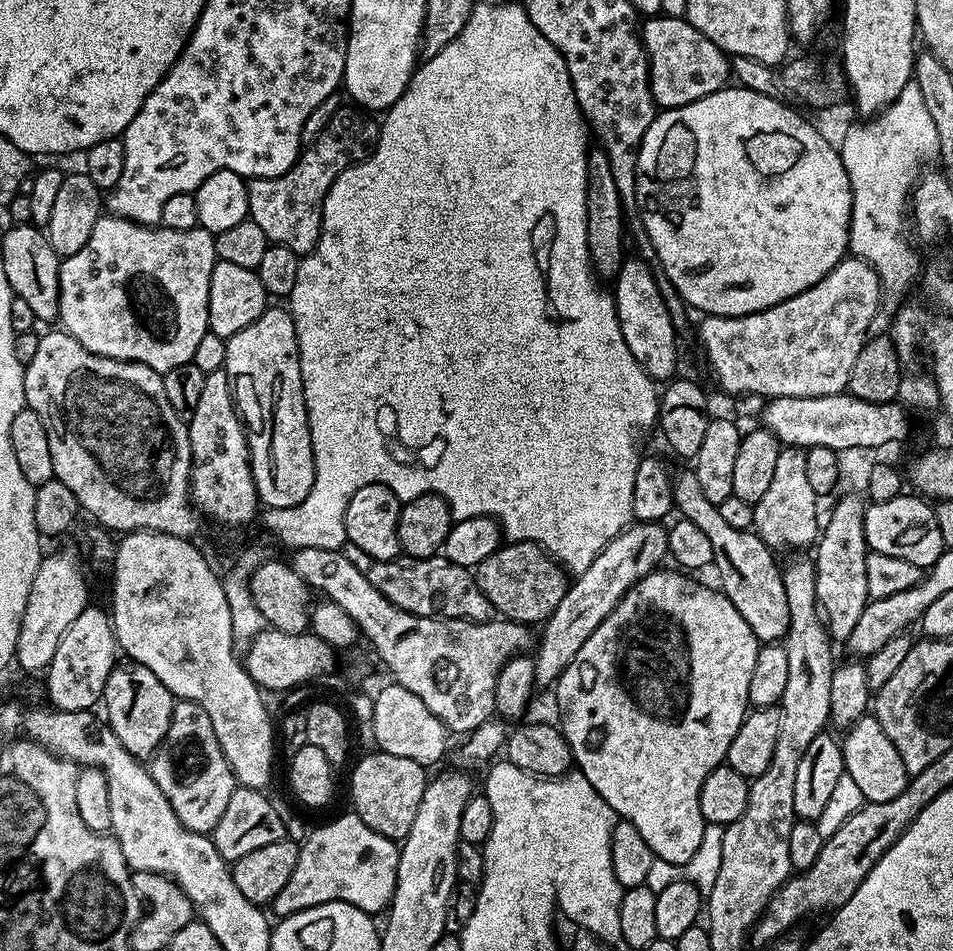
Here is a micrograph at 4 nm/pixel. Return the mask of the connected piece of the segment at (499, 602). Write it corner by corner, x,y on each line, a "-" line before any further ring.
530,540
505,543
490,558
476,565
474,575
482,594
490,598
503,619
529,626
539,625
558,610
558,602
562,602
570,583
569,573

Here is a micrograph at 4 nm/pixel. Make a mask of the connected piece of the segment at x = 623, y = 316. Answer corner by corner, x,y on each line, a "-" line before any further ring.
639,258
625,259
620,265
619,274
614,278
614,284
616,284
614,299
618,326
622,330
622,338
626,338
626,346
630,346
630,354
634,354
634,358
640,360
640,365
646,369
653,380
671,381
677,375
678,329
670,318
670,310
666,310
666,302
662,302
662,292
658,290
653,265

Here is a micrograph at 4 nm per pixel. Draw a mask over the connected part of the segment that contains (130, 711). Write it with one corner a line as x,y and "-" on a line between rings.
120,662
106,678
106,690
102,708
108,711
107,727
126,746
126,750
137,758
151,757
164,742
164,735
172,717
173,694
144,665

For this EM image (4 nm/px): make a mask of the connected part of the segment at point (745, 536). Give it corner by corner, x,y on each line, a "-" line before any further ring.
688,470
675,477
672,485
674,508
683,519
694,522
709,536
714,546
712,564
720,575
719,587
728,601
746,618
746,626
755,634
761,645
783,641
790,626
790,606
786,602
786,586
781,565
776,565
773,549
769,548
755,531
734,530
722,518
719,504
709,502
701,489
695,471

